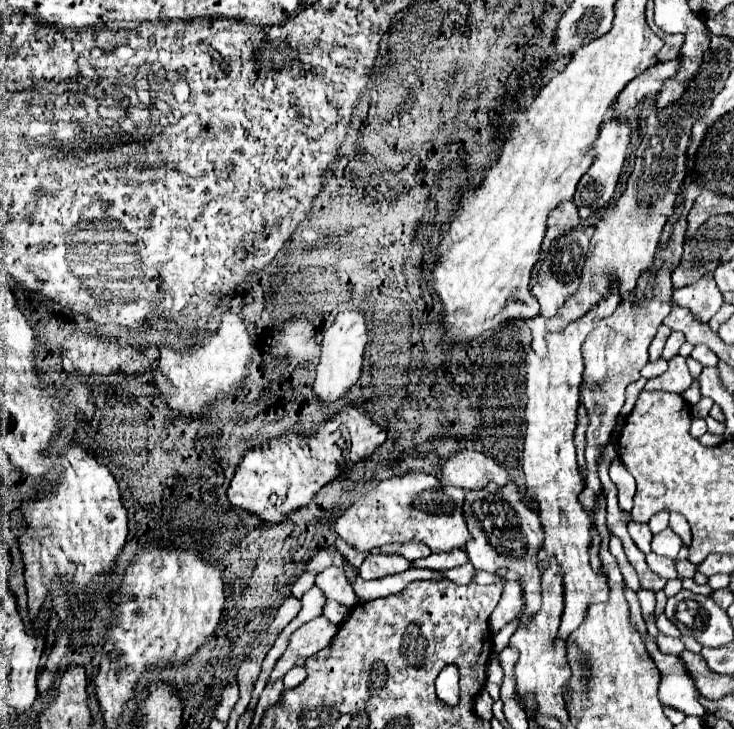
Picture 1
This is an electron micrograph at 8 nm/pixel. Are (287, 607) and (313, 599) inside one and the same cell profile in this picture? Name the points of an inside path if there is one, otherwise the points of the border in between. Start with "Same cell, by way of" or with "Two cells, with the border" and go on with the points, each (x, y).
Two cells, with the border (290, 623), (301, 610), (300, 599)

